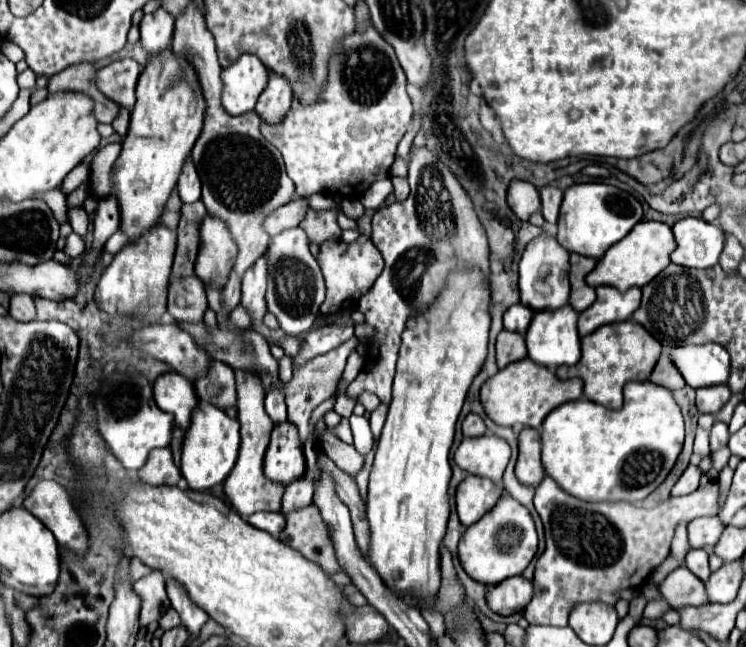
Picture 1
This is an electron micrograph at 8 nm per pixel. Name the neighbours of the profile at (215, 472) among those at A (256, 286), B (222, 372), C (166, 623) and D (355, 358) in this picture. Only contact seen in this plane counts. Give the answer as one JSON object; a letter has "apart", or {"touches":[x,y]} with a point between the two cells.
{"A":"apart","B":{"touches":[218,408]},"C":"apart","D":"apart"}

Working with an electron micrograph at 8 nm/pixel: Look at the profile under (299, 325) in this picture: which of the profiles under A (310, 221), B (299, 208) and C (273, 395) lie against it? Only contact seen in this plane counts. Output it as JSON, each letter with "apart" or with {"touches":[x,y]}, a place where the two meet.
{"A":{"touches":[305,233]},"B":{"touches":[284,230]},"C":"apart"}

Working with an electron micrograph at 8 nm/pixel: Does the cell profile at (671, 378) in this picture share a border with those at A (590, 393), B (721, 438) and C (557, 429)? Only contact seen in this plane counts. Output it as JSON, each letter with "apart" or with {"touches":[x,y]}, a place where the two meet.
{"A":{"touches":[655,364]},"B":"apart","C":{"touches":[660,385]}}

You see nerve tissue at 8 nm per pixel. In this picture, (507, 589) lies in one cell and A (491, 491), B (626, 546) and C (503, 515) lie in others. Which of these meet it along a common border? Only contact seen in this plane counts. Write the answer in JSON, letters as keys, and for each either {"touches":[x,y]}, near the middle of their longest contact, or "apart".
{"A":"apart","B":{"touches":[531,596]},"C":{"touches":[504,580]}}

